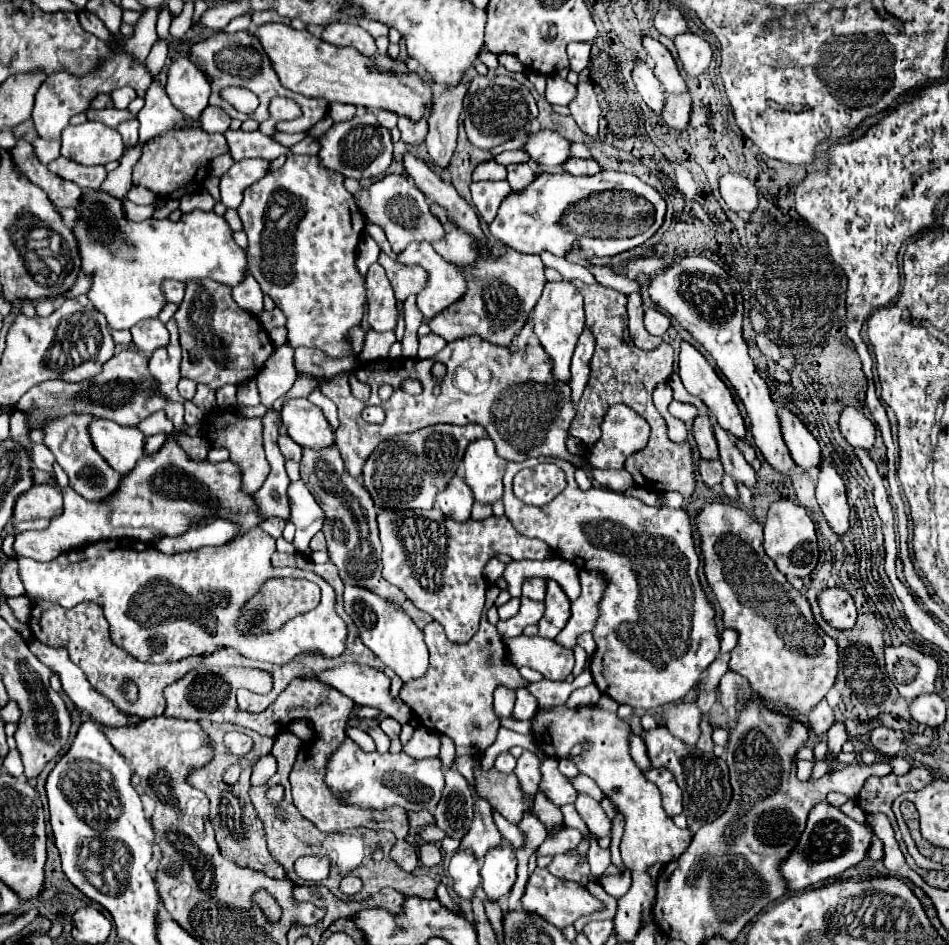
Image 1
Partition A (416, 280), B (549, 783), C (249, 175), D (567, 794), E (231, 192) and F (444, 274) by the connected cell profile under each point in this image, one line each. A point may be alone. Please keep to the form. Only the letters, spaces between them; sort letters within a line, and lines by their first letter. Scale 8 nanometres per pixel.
A
B D
C E
F

